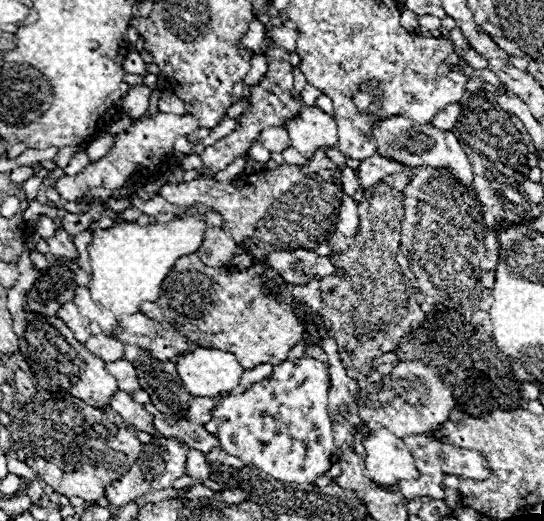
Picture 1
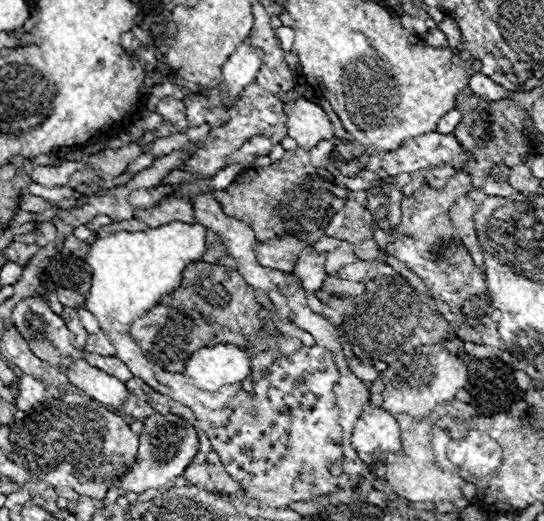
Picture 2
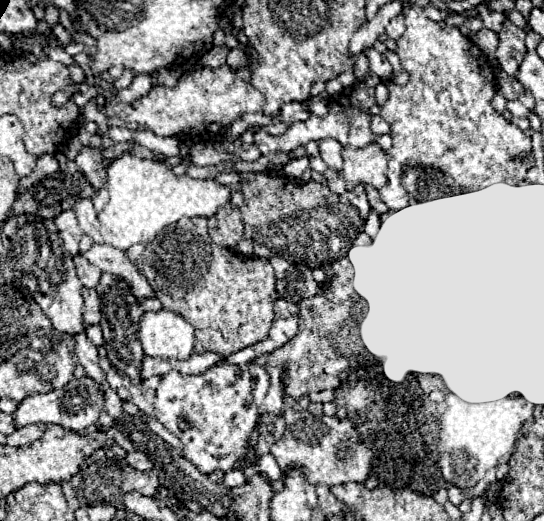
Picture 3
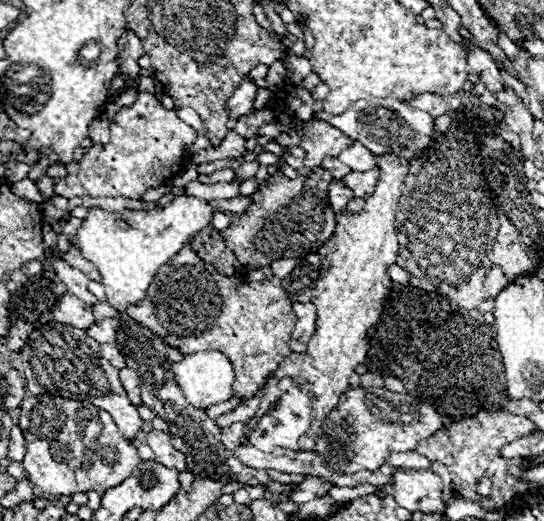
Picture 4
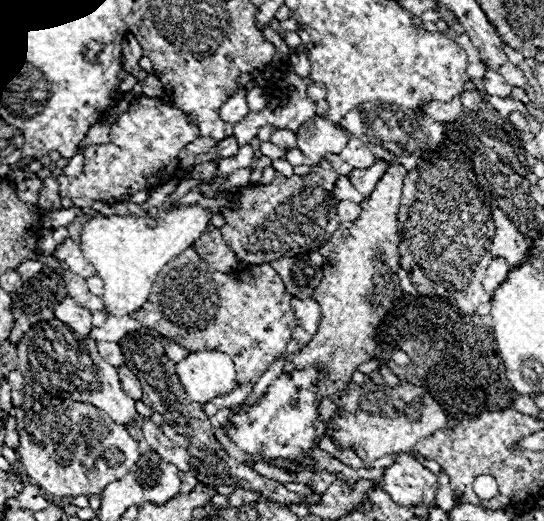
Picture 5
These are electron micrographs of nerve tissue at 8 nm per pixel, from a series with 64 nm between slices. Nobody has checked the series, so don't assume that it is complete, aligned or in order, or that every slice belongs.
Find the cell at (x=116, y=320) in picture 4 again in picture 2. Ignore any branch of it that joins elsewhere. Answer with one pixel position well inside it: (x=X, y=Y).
(x=169, y=337)

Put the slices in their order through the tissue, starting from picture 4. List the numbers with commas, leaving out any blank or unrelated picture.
4, 5, 3, 1, 2

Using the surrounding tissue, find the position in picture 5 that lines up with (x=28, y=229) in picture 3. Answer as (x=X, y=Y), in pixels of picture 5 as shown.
(x=38, y=335)

